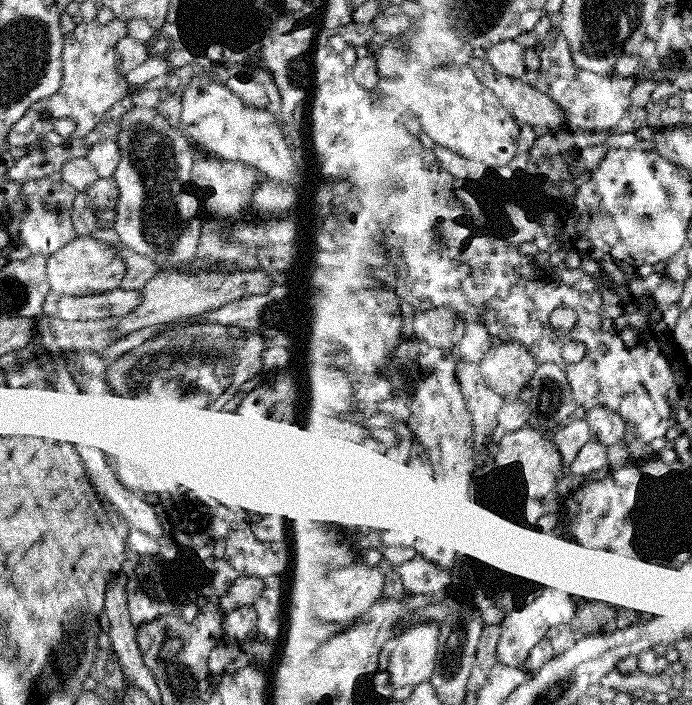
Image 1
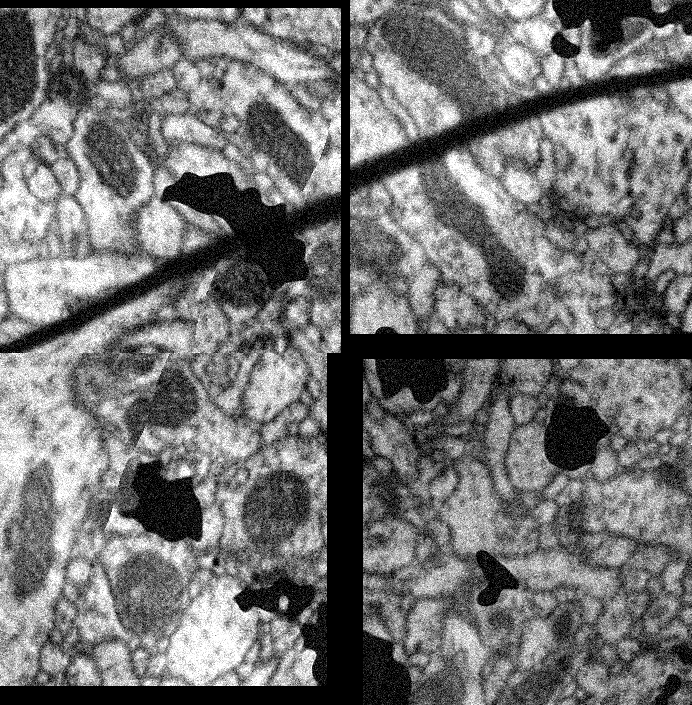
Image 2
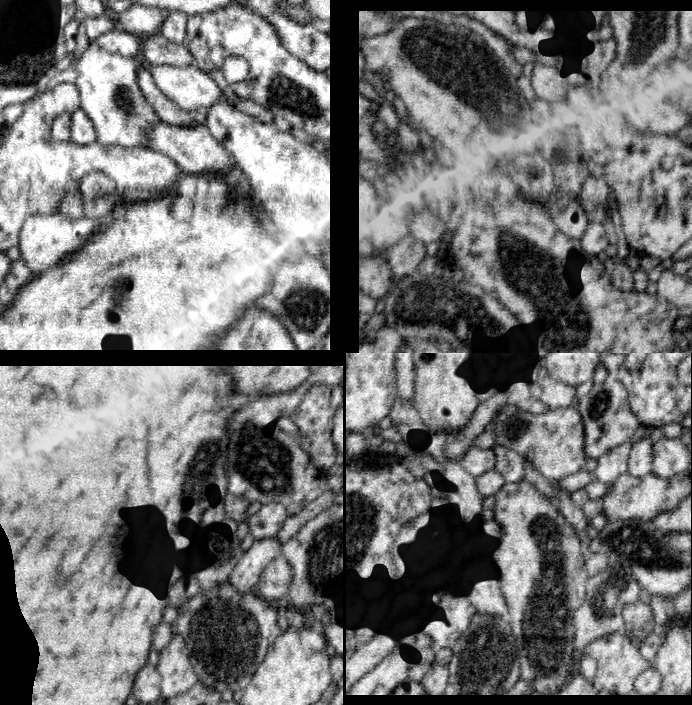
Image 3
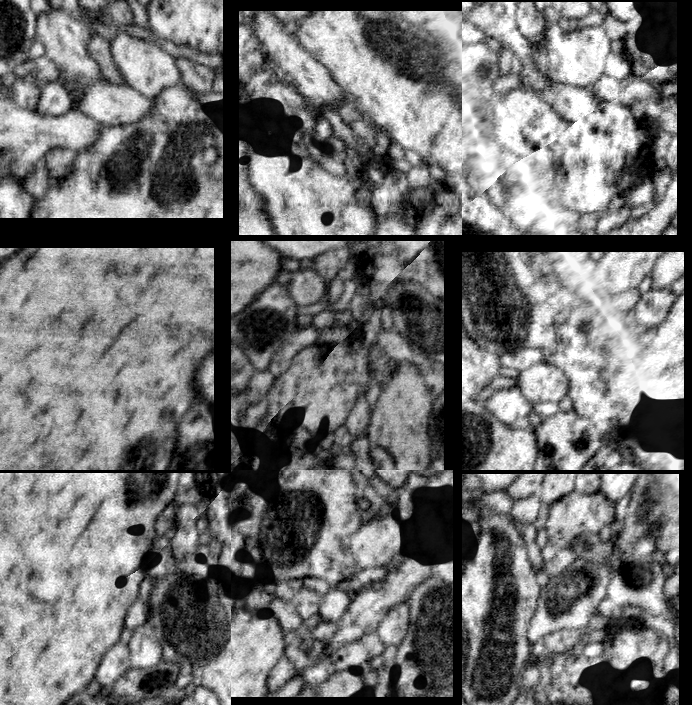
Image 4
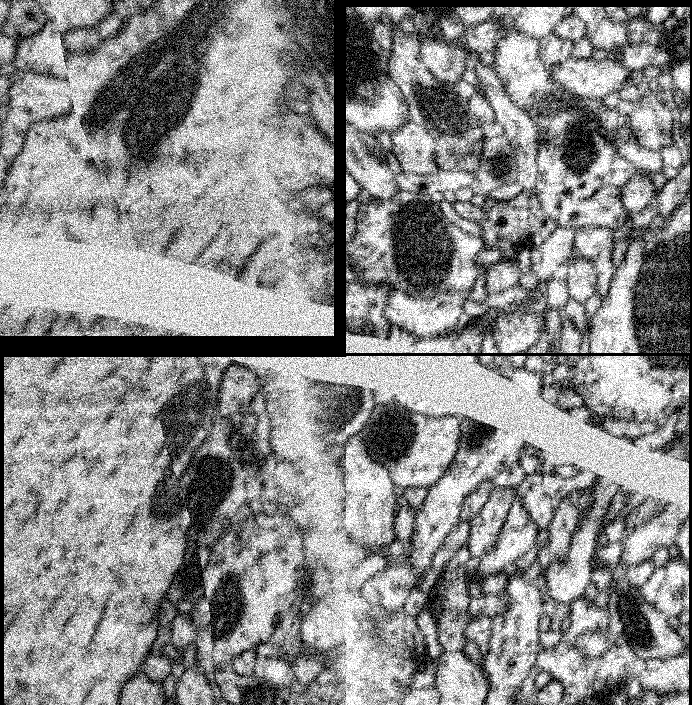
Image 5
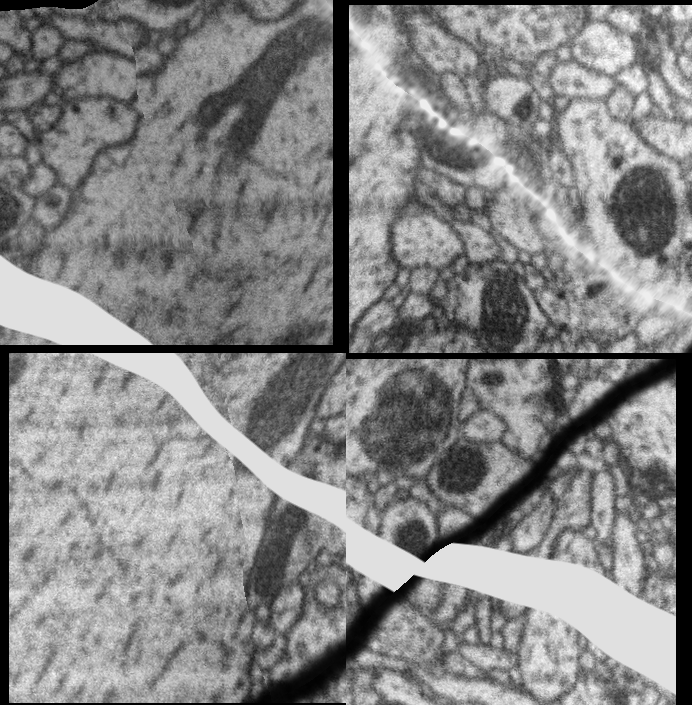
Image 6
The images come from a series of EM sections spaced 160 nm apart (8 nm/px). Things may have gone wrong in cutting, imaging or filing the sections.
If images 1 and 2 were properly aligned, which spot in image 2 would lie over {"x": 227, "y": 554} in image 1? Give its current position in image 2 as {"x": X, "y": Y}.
{"x": 197, "y": 435}

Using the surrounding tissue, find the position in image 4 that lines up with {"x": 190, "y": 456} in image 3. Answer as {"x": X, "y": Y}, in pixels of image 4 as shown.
{"x": 118, "y": 460}

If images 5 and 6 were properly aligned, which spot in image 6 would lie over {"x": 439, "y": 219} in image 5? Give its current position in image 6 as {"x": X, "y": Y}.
{"x": 522, "y": 282}

